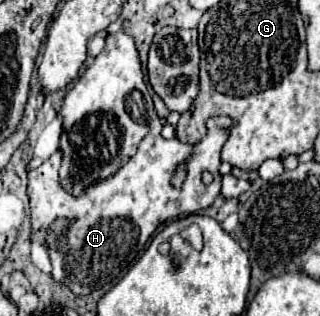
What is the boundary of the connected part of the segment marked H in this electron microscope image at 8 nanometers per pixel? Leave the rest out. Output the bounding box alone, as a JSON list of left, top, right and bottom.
[28,115,236,295]

